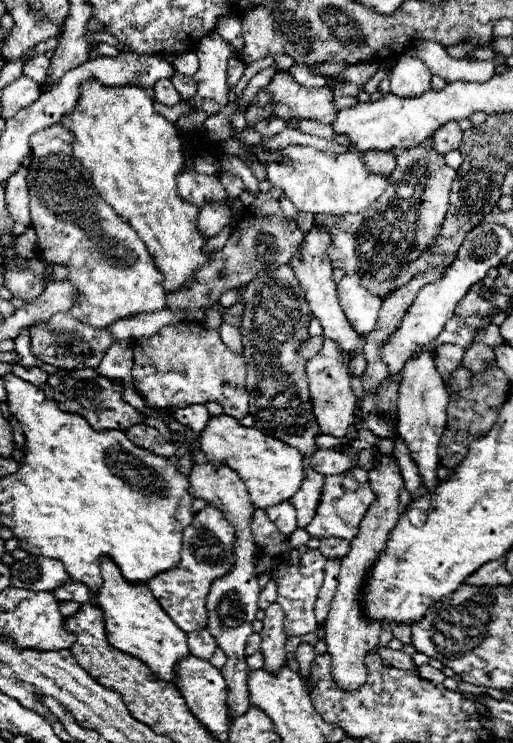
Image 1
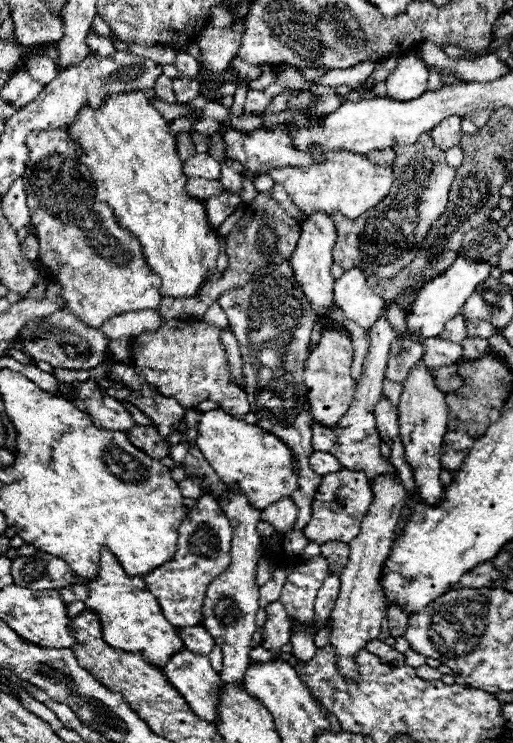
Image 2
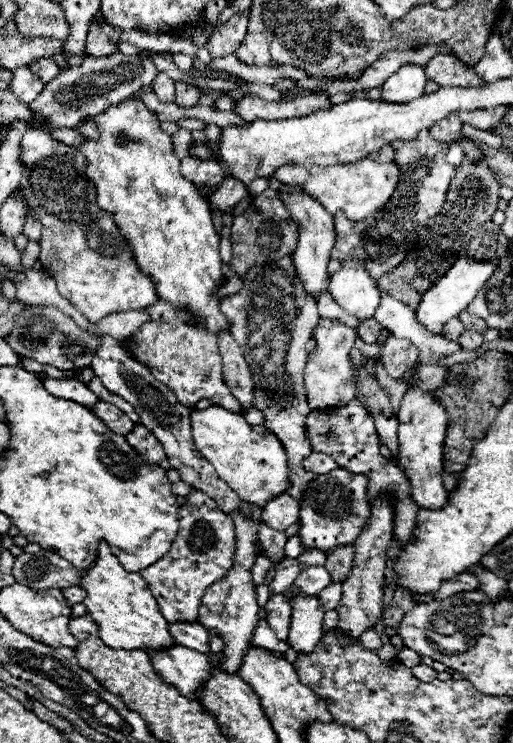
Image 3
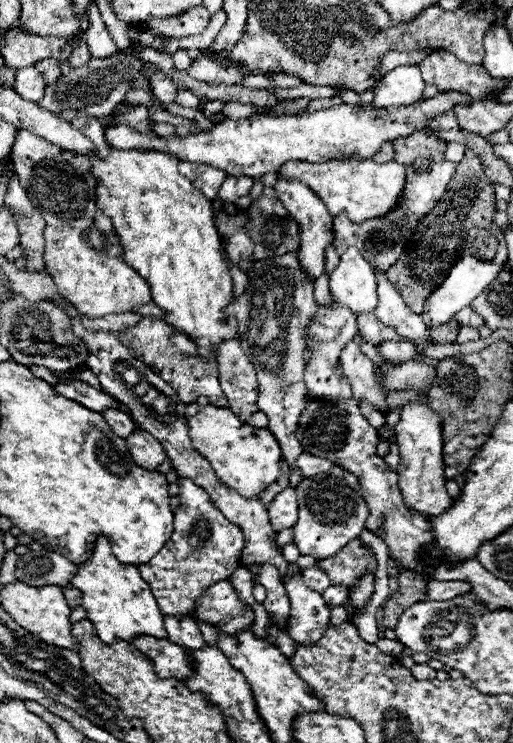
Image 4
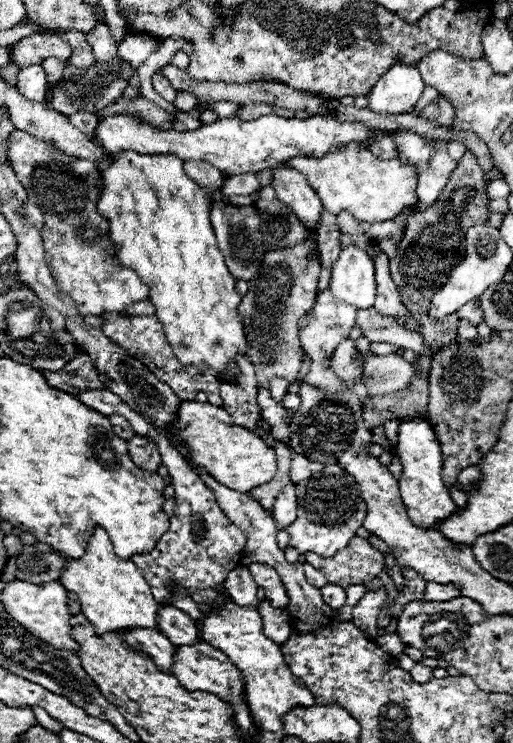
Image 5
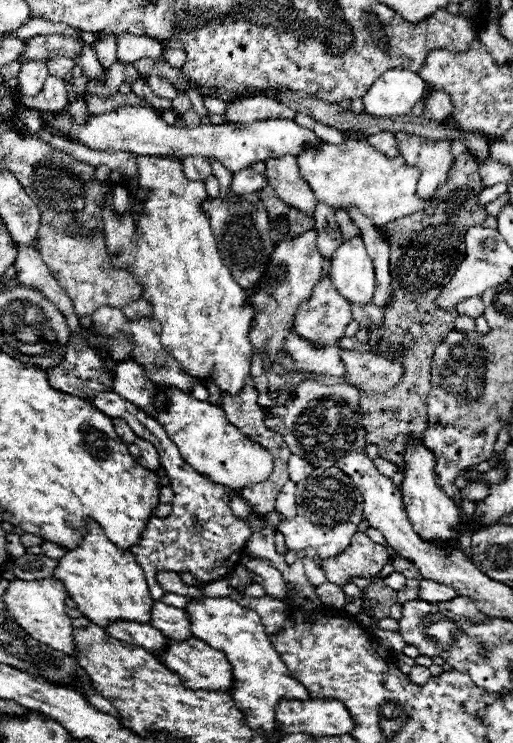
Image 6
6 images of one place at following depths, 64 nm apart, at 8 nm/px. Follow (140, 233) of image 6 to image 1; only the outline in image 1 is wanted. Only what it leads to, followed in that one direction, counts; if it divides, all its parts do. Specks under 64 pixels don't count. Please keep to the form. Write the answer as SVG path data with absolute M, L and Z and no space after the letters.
M86 82L82 88L84 90L76 110L62 118L62 126L76 138L74 156L92 176L92 184L96 186L100 198L104 198L146 244L154 266L164 274L164 292L170 294L180 288L190 288L196 268L202 268L214 254L202 252L208 238L204 238L198 228L200 210L178 194L176 176L184 166L184 154L174 124L154 110L154 102L142 88L104 88L98 82Z

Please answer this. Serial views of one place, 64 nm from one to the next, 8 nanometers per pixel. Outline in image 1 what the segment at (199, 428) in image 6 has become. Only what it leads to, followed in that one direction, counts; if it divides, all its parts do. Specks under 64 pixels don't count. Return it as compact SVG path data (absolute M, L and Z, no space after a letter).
M226 414L210 416L206 428L200 434L200 450L206 454L208 460L212 460L212 464L228 466L240 476L256 508L266 510L272 504L290 500L302 484L304 462L302 454L296 448L262 434L258 428L242 426L236 418Z

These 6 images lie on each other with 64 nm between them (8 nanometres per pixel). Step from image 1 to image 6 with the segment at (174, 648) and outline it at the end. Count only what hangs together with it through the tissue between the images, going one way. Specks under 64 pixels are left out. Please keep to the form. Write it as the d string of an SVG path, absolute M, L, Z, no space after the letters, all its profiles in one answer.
M88 520L82 542L60 558L54 576L62 578L68 596L78 604L84 616L98 626L106 626L114 620L150 622L154 600L150 598L144 570L136 564L132 552L118 550L94 520Z

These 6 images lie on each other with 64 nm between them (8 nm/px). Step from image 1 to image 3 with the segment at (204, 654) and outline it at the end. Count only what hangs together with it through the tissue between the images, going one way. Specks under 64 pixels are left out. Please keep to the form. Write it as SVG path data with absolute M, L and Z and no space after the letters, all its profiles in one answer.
M168 622L168 632L172 632L172 638L180 646L186 646L186 648L202 652L202 654L206 654L210 650L208 632L198 622L196 624L172 624L172 622Z

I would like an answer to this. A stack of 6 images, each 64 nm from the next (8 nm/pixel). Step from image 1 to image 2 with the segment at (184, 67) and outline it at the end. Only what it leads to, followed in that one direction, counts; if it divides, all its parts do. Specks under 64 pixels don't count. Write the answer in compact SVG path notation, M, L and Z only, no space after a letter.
M178 52L174 66L176 66L180 72L184 72L184 74L190 74L190 76L198 74L198 60L194 60L190 54Z

